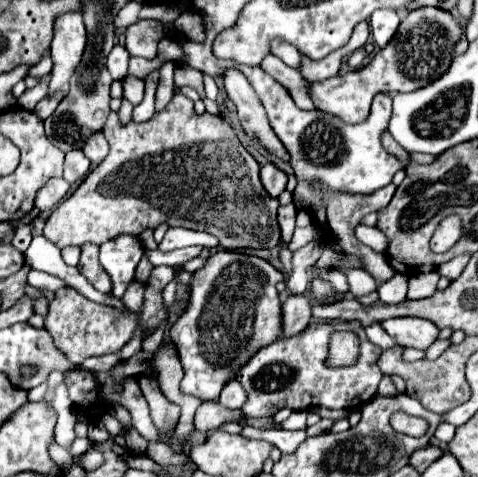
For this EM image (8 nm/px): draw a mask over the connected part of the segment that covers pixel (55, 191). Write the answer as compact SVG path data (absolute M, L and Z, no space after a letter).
M63 178L49 180L49 182L37 192L35 206L37 206L41 212L53 210L53 208L65 198L67 190L69 190L69 182L67 182L67 180L63 180Z

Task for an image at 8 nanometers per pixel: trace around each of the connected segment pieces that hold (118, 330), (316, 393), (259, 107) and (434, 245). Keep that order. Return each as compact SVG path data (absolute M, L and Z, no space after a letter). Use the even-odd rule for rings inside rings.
M157 266L151 270L147 282L145 282L145 296L143 296L143 310L139 314L125 310L119 312L117 308L91 302L83 298L73 288L63 288L55 294L49 314L45 316L45 330L55 340L55 346L67 354L67 358L73 364L81 364L89 356L101 356L109 352L117 352L123 344L127 344L133 338L133 332L141 328L143 332L151 330L155 332L165 320L167 320L167 308L163 304L163 290L173 280L175 272L169 266Z
M325 322L325 324L309 324L301 334L279 340L261 348L249 362L239 370L239 384L247 392L247 400L239 412L245 418L271 418L281 408L291 410L309 410L315 406L327 408L343 408L353 410L377 394L377 384L381 380L381 370L377 366L377 358L381 348L371 344L365 336L365 328L359 322ZM333 332L355 332L359 336L359 360L355 366L347 368L331 368L327 366L329 356L329 340Z
M227 68L225 90L227 90L227 96L233 100L233 104L237 106L237 114L239 114L243 130L247 130L255 138L259 138L261 144L271 154L279 156L281 160L289 160L287 150L283 148L283 144L277 140L273 128L269 126L269 120L267 120L261 100L257 98L249 80L237 68Z
M447 216L435 230L431 238L431 250L433 252L447 252L459 238L461 238L461 218L459 216Z

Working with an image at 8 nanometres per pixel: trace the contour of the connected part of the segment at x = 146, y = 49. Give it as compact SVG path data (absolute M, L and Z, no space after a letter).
M137 20L125 32L125 46L131 56L155 58L157 44L163 38L163 24L157 20Z

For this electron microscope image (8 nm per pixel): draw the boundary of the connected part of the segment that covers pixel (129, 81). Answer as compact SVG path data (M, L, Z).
M125 76L123 80L123 98L127 98L131 104L139 104L143 100L143 80L137 76Z

